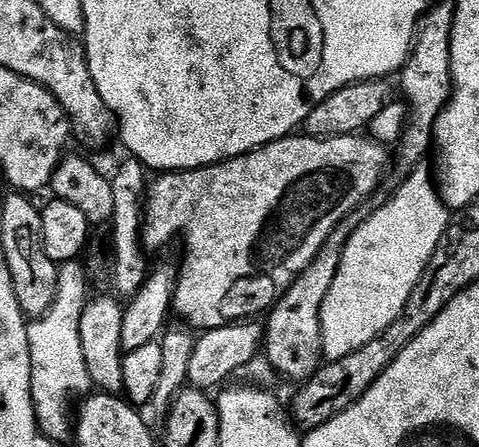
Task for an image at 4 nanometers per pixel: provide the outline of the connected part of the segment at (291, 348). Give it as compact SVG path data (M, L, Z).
M366 201L361 206L356 207L351 214L343 217L343 221L331 233L331 237L327 237L327 241L323 245L323 249L319 249L319 253L315 257L315 261L311 265L307 265L307 269L303 269L303 273L299 273L299 277L287 289L287 293L282 299L277 300L268 312L267 328L264 330L263 355L269 358L269 363L282 375L285 379L294 379L294 384L300 385L307 379L312 379L317 368L323 363L323 316L321 310L325 304L327 293L331 289L331 281L335 281L335 273L341 268L341 254L347 245L347 241L355 233L355 229L359 229L359 225L363 225L375 210L372 202Z

